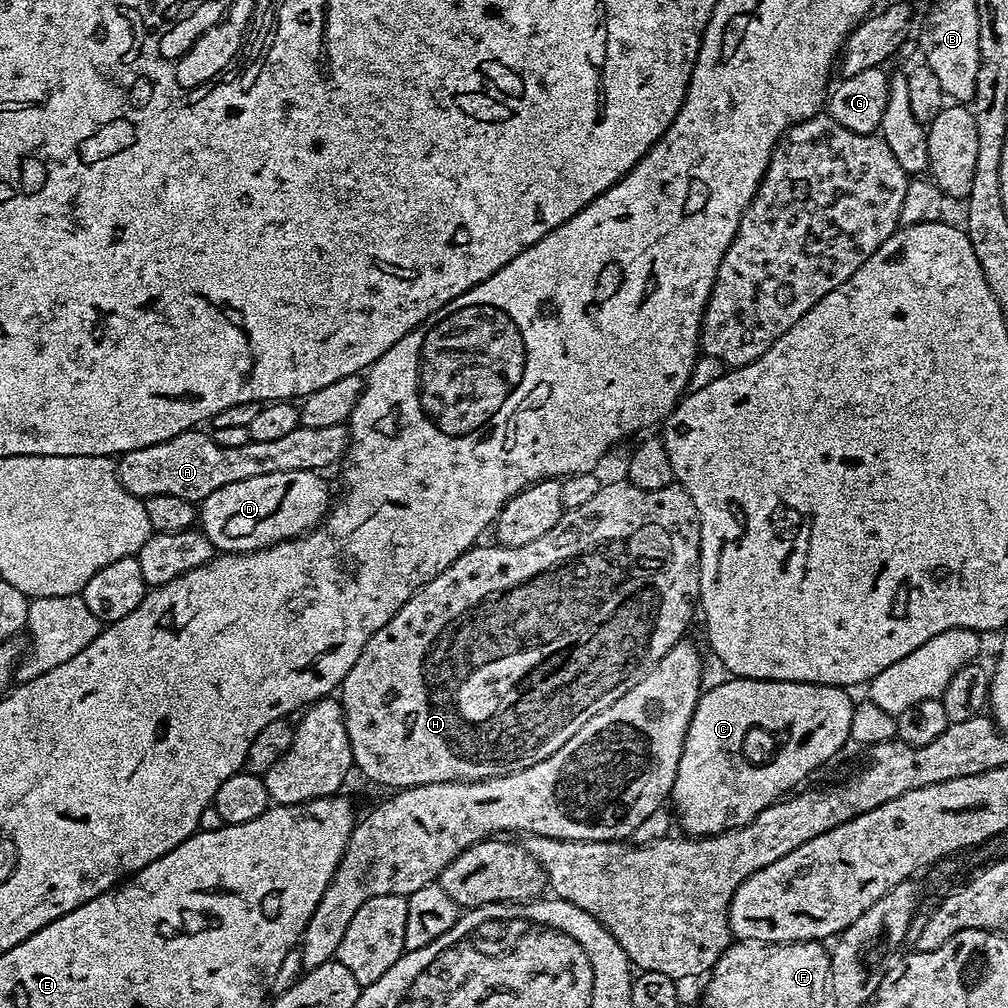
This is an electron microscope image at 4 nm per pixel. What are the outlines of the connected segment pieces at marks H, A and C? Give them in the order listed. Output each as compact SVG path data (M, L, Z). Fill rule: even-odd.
M631 482L623 483L601 483L600 489L594 498L590 499L590 502L585 502L577 508L567 509L564 517L554 526L554 530L546 530L546 534L542 534L542 538L534 538L534 542L530 542L526 546L505 548L497 546L495 543L492 543L493 545L481 543L479 546L469 548L450 566L446 566L446 570L442 570L442 574L438 574L438 578L426 582L426 586L419 588L400 607L398 614L394 614L394 618L390 618L390 622L386 622L386 626L382 626L382 630L378 630L372 635L370 642L366 642L362 654L358 654L358 662L354 662L354 666L350 666L350 674L346 674L346 678L341 680L338 689L338 699L344 711L344 721L346 722L346 734L350 738L352 763L357 773L360 771L366 779L373 780L376 784L389 784L392 790L399 790L423 784L433 784L434 782L450 782L451 780L488 780L491 776L505 776L511 772L526 770L526 766L534 766L534 762L542 762L546 758L550 758L550 754L554 754L554 750L566 746L566 742L570 742L570 738L574 738L574 734L578 734L578 730L582 730L582 726L586 726L586 722L590 718L594 718L594 714L602 714L602 710L614 706L614 702L618 702L618 698L622 698L622 694L626 694L626 690L634 690L634 686L638 686L638 682L642 682L646 678L646 674L650 674L654 665L679 640L685 639L687 632L684 631L687 630L688 623L692 620L692 611L694 613L697 611L700 599L700 516L696 513L696 507L690 494L679 483L673 482L662 490L642 490Z
M344 424L318 429L299 427L275 442L249 440L246 446L218 446L204 430L183 432L166 442L130 450L119 457L116 472L122 486L130 494L147 498L154 494L174 494L193 502L206 499L214 490L242 478L258 478L258 474L278 474L282 470L325 470L335 460L343 461L348 450L348 429Z
M727 678L728 680L724 680L721 684L716 684L712 689L701 691L700 701L698 702L698 706L694 710L694 718L690 718L690 726L687 730L686 742L682 748L682 758L678 762L678 774L674 778L674 786L672 787L672 794L670 797L671 803L676 803L676 808L674 807L675 815L678 817L678 824L680 824L685 833L693 838L699 838L701 836L716 836L719 832L729 832L730 830L734 830L735 828L741 828L742 826L746 826L750 822L754 822L754 818L758 818L758 814L762 810L766 810L771 806L771 804L776 803L778 800L783 800L785 797L789 795L793 790L799 789L801 787L800 784L804 779L807 778L811 772L816 772L820 767L823 766L824 763L827 762L831 756L836 756L840 752L840 747L843 746L844 743L849 743L850 734L851 734L851 719L854 718L856 704L854 703L854 699L852 700L852 692L846 688L840 688L837 684L807 684L806 682L786 682L785 680L745 680L743 678Z

